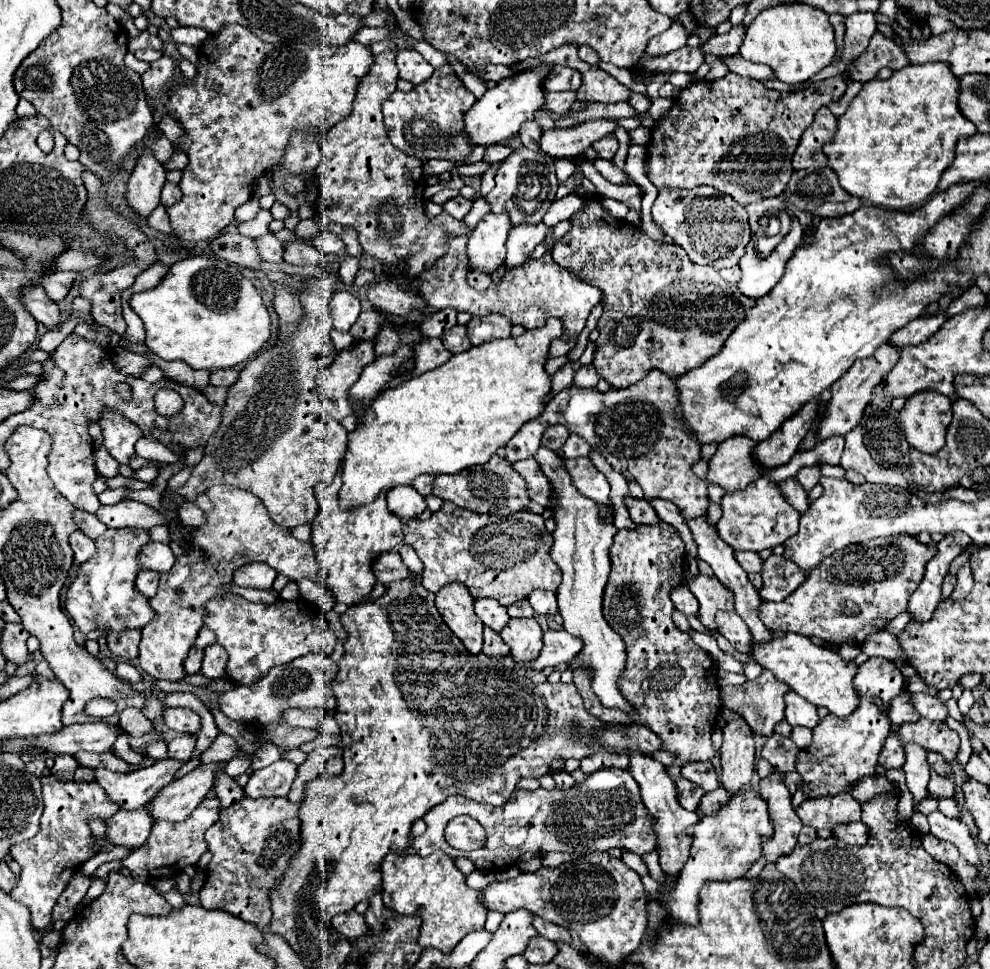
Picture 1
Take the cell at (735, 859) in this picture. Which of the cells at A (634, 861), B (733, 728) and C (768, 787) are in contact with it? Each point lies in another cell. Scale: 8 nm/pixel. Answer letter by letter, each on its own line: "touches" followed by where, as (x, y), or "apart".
A: apart
B: touches (738, 791)
C: touches (771, 819)

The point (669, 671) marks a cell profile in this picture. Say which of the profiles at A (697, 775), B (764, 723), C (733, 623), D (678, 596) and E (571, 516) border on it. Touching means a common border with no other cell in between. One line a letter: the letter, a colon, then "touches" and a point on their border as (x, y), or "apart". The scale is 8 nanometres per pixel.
A: touches (692, 761)
B: touches (720, 698)
C: apart
D: touches (671, 592)
E: touches (621, 639)

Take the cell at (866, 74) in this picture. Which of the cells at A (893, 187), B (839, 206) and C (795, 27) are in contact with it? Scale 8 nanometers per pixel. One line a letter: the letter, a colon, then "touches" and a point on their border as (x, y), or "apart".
A: touches (901, 68)
B: apart
C: apart

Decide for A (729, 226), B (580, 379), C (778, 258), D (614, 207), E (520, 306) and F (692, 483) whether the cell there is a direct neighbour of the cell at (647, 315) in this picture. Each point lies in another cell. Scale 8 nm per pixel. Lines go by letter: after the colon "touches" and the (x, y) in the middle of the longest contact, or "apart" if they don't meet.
A: touches (689, 258)
B: touches (596, 370)
C: touches (743, 294)
D: touches (608, 211)
E: touches (576, 276)
F: touches (643, 377)

